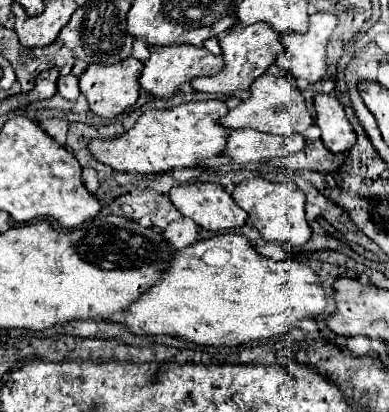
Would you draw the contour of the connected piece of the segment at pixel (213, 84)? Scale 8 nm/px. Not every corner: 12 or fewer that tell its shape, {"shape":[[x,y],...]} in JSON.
{"shape":[[256,22],[222,40],[224,70],[190,84],[240,94],[282,52],[278,32]]}

